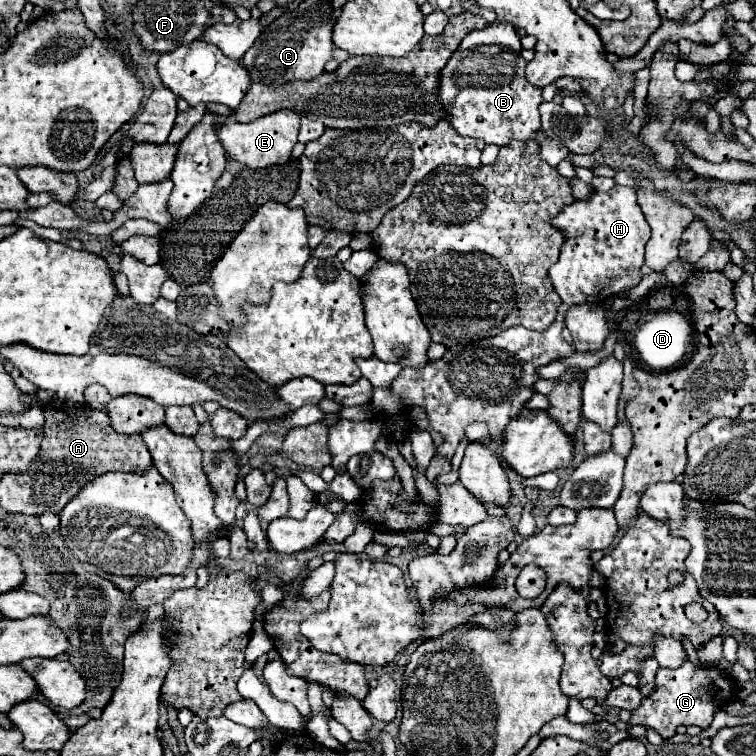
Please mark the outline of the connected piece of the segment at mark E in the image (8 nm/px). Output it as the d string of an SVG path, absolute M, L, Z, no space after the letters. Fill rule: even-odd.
M279 110L273 114L267 114L263 118L257 118L253 122L235 122L225 120L219 130L219 142L227 150L227 154L233 160L239 160L251 168L267 168L275 164L287 164L291 158L291 150L297 144L299 134L299 120L301 116L293 110Z

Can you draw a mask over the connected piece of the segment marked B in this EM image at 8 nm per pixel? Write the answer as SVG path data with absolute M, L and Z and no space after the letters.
M493 22L481 30L467 32L467 36L461 40L461 44L457 46L457 50L453 52L453 56L439 74L437 94L451 126L461 136L469 136L475 140L481 138L485 140L485 144L507 146L511 140L529 140L535 138L535 132L541 128L539 120L539 104L543 102L541 88L529 84L525 78L525 60L521 56L521 42L511 24Z

